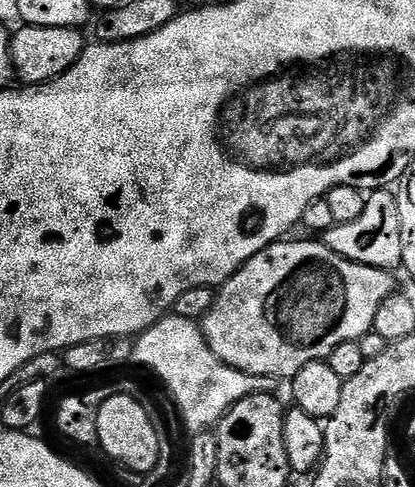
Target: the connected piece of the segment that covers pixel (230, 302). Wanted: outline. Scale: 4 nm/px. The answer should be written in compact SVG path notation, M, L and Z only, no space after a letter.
M283 238L272 243L264 250L260 250L260 254L256 254L252 259L247 260L246 265L231 280L226 281L217 289L214 304L200 324L202 333L206 335L212 354L216 354L216 358L220 358L236 370L247 372L253 376L272 376L275 378L286 376L286 378L293 378L297 372L304 370L304 366L308 362L325 360L327 356L332 354L332 350L336 350L336 346L340 346L340 342L358 341L360 337L366 336L373 329L376 310L380 308L380 302L384 302L384 298L393 296L396 292L394 280L390 277L393 275L387 269L373 268L372 266L364 266L360 262L352 262L348 258L336 254L318 238L310 238L314 240L290 239Z

